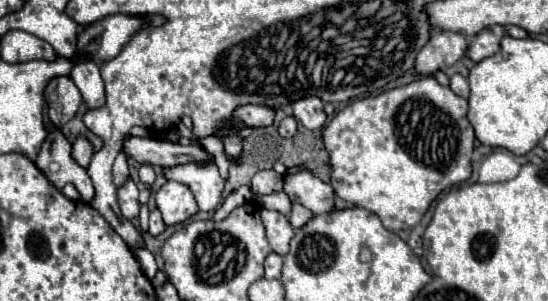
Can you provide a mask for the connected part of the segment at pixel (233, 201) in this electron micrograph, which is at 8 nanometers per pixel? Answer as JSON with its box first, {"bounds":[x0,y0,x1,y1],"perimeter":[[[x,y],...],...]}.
{"bounds":[214,187,254,221],"perimeter":[[[238,187],[238,189],[234,189],[232,193],[228,193],[228,197],[224,199],[224,203],[216,209],[216,213],[214,213],[214,221],[222,221],[222,219],[226,219],[236,207],[240,207],[242,203],[248,203],[248,201],[252,201],[254,199],[254,195],[252,195],[252,191],[250,191],[250,187]]]}

